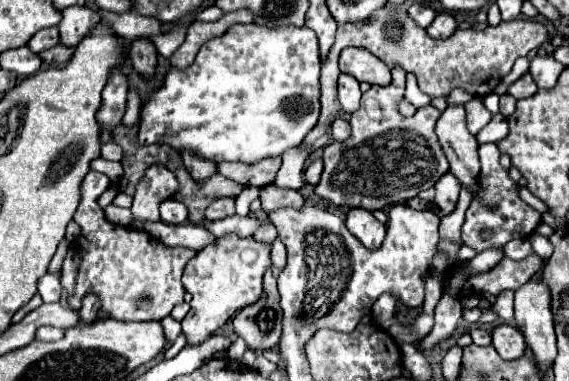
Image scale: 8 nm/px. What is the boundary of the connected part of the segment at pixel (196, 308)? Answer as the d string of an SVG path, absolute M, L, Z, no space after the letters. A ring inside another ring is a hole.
M226 235L214 245L204 247L192 257L182 275L186 291L192 295L190 311L182 319L182 335L188 345L204 343L214 331L218 331L236 311L258 301L262 293L262 275L270 267L270 245L256 243L252 237L238 239Z

